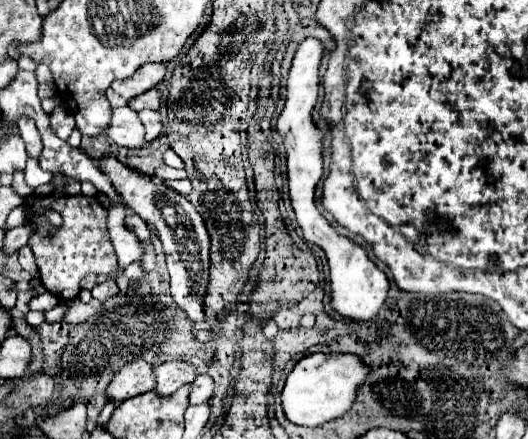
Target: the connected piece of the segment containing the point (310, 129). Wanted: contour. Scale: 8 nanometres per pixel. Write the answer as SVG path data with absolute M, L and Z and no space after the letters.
M306 38L294 56L288 82L286 82L286 104L282 114L276 120L276 130L284 138L286 154L288 154L288 186L290 186L290 200L292 208L296 212L296 220L302 228L302 236L308 242L318 244L328 258L330 266L330 288L332 288L332 308L340 312L342 316L350 316L356 322L372 320L378 310L382 308L390 282L388 276L368 258L366 248L362 244L356 244L348 236L338 234L332 224L322 216L316 204L316 186L324 176L324 132L316 126L312 118L312 110L318 100L318 88L320 88L320 64L324 58L324 44L318 38Z

